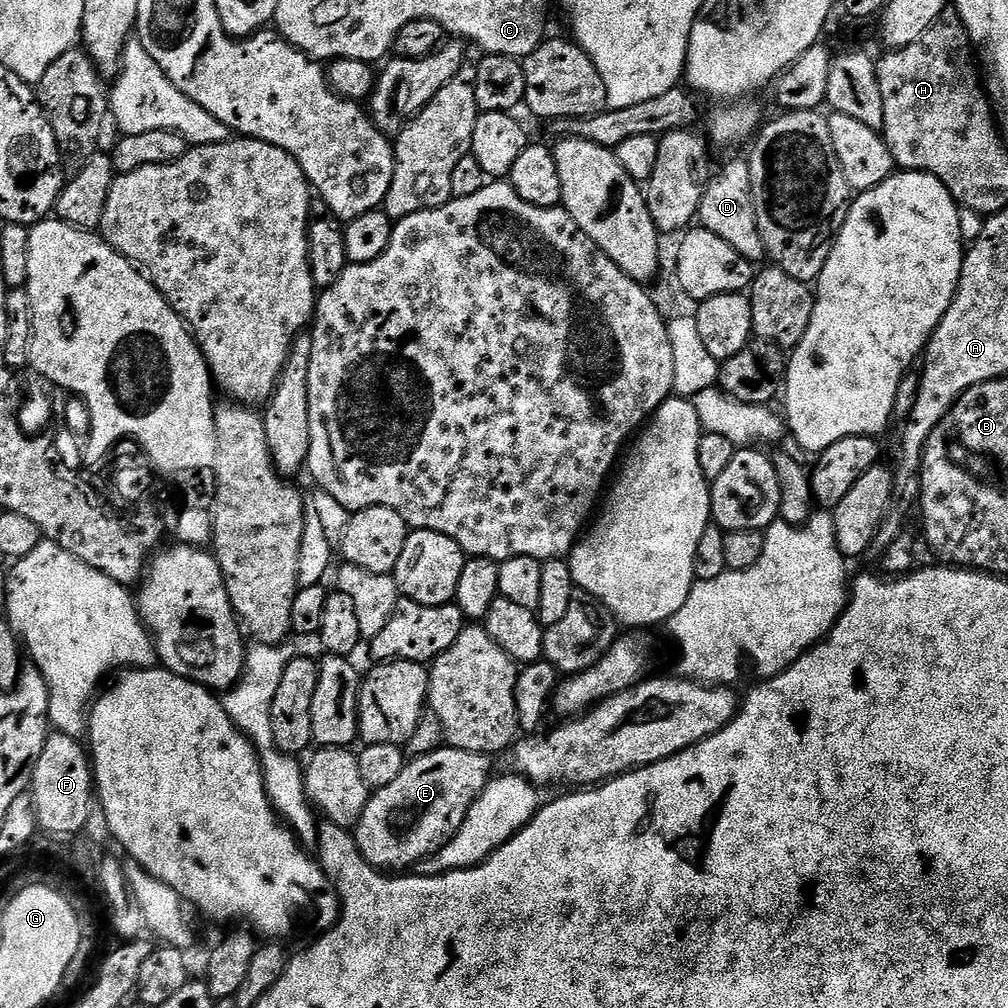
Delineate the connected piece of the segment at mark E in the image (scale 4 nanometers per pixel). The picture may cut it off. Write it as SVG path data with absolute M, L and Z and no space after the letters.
M445 746L437 752L405 763L398 779L390 782L390 786L375 789L369 795L366 810L362 810L362 818L354 829L362 858L366 858L366 862L377 870L408 870L411 864L419 865L441 852L454 838L454 834L458 834L462 822L466 822L470 806L482 794L489 780L493 779L492 760L491 755L483 752L467 752Z

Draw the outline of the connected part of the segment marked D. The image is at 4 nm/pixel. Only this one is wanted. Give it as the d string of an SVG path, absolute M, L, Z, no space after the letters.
M747 159L728 160L724 165L719 165L718 171L713 175L708 188L702 194L702 202L698 206L696 215L699 227L710 230L710 234L722 238L742 258L759 262L765 259L762 234L758 230L758 214L752 197L752 183L750 182L750 166Z

